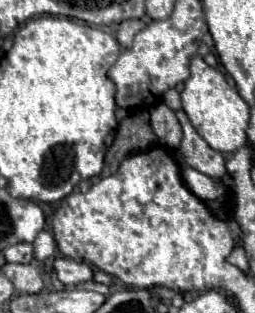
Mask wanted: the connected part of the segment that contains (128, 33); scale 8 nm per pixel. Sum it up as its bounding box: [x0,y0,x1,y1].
[117,19,145,47]

